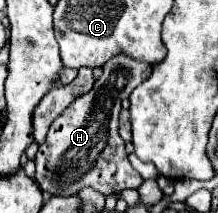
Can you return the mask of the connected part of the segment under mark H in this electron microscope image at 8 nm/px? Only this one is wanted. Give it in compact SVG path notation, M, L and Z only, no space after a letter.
M117 54L103 66L103 74L95 82L93 90L83 94L81 98L77 98L65 110L65 114L61 114L53 122L53 126L49 128L47 140L39 146L39 152L35 156L35 164L37 164L35 182L39 184L39 188L43 192L49 192L51 196L73 196L81 188L91 186L91 188L99 190L101 194L109 196L109 194L117 194L117 192L121 192L125 188L139 188L141 186L143 178L137 174L137 170L127 160L125 140L119 136L119 112L121 112L123 98L129 98L133 88L137 88L145 78L149 78L149 74L151 74L151 64L149 62L135 60L135 58L127 56L127 54Z

